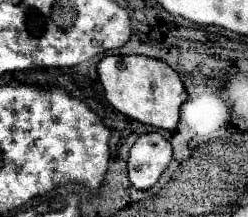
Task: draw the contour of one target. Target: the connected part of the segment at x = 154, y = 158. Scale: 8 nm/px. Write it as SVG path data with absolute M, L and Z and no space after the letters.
M161 133L141 135L129 153L129 181L135 189L151 189L173 159L171 143Z

